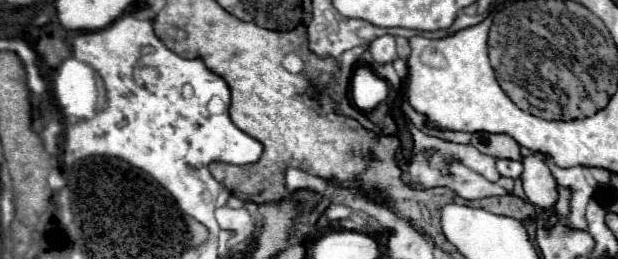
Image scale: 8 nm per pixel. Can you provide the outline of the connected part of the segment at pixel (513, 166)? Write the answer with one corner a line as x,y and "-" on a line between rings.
497,159
497,171
503,177
519,177
523,173
523,165
521,161
511,161
511,159

